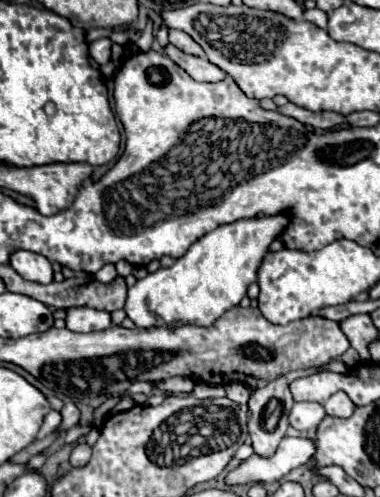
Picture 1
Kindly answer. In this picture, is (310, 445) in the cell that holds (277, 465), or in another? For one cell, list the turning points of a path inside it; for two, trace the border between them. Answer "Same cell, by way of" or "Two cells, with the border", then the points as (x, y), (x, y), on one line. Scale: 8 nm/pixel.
Same cell, by way of (293, 452)

